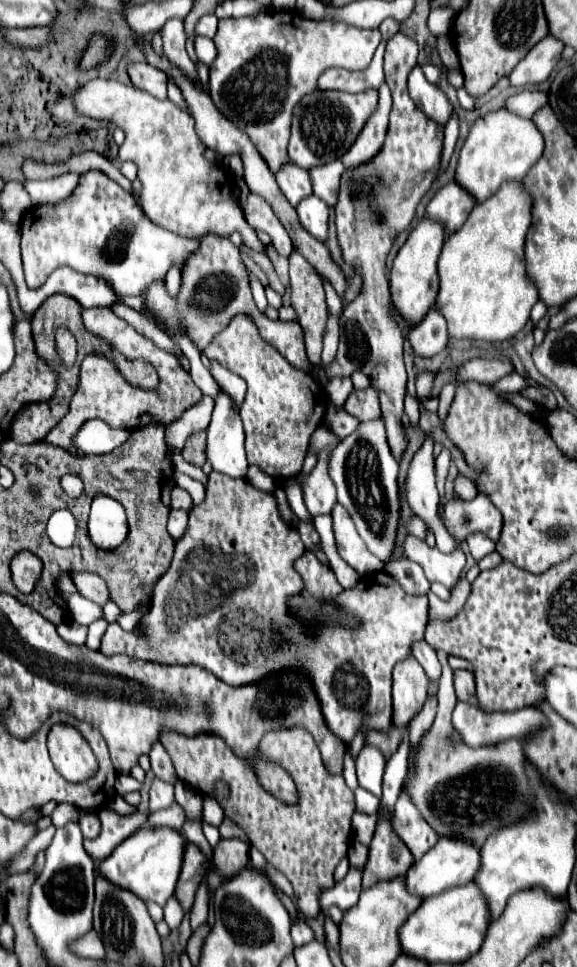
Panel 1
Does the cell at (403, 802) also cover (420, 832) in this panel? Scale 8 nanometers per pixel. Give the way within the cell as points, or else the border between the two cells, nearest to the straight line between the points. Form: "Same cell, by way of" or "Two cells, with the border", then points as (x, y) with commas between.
Same cell, by way of (413, 817)

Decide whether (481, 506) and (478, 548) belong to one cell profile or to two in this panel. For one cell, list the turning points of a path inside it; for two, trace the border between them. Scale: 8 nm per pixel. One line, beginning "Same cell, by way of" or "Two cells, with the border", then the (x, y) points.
Two cells, with the border (465, 541), (466, 537), (470, 533), (482, 532), (484, 533), (484, 535), (487, 535), (490, 539), (493, 539), (495, 542)

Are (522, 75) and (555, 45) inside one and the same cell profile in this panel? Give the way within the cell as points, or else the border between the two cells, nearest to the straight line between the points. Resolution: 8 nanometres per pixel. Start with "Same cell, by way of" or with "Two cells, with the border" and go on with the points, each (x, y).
Same cell, by way of (533, 64)

